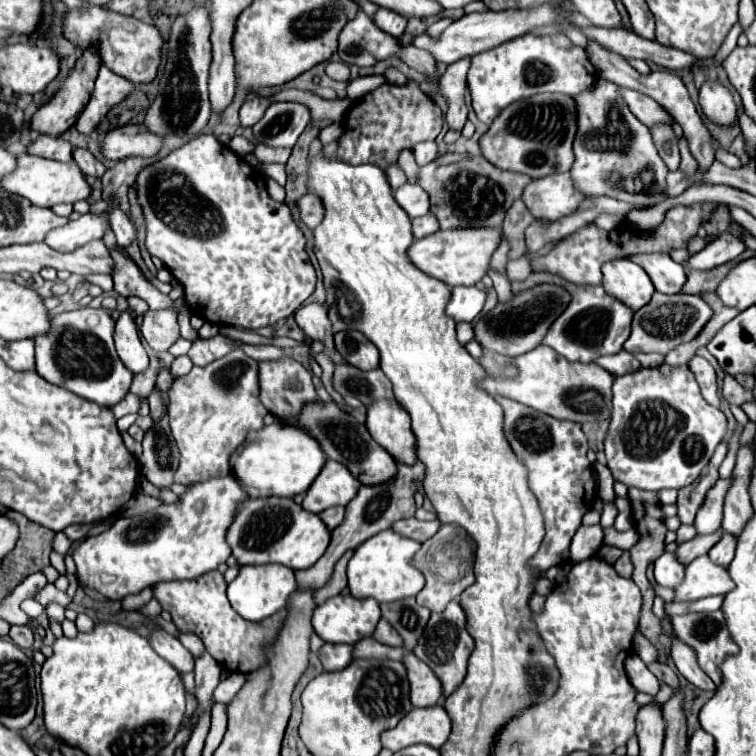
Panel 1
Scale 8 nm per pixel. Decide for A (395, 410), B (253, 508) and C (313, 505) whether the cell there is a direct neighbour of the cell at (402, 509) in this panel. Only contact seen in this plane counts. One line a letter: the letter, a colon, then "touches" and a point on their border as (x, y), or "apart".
A: touches (408, 464)
B: touches (319, 558)
C: touches (353, 496)

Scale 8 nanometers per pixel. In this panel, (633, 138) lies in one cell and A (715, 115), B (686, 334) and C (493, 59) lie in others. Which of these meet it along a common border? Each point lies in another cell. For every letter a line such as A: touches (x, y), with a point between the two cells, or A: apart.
A: apart
B: apart
C: touches (587, 88)

